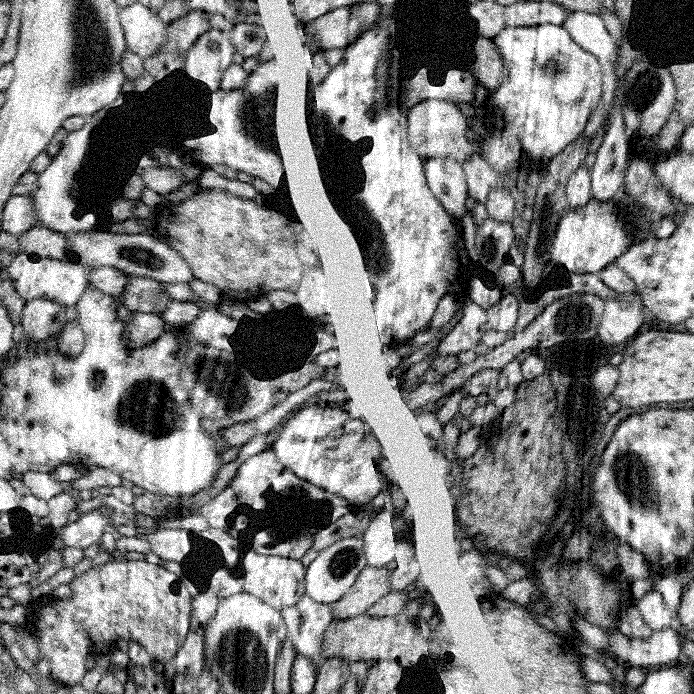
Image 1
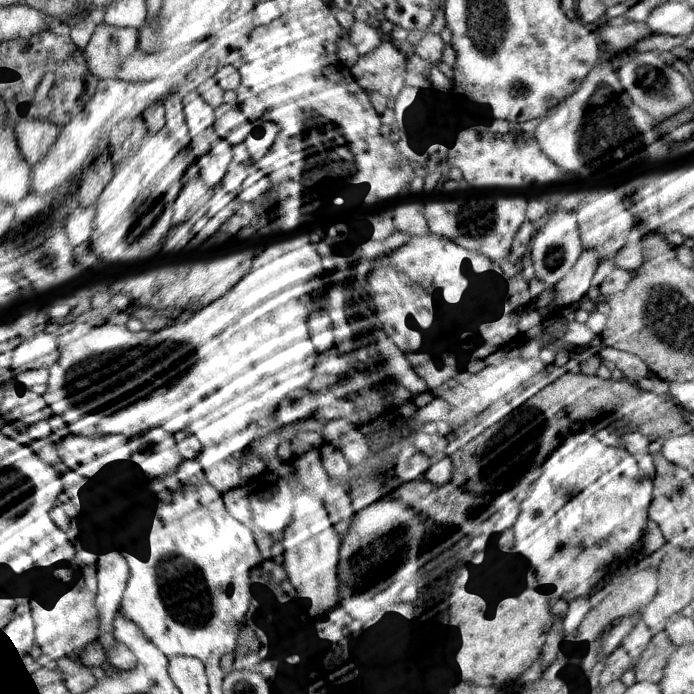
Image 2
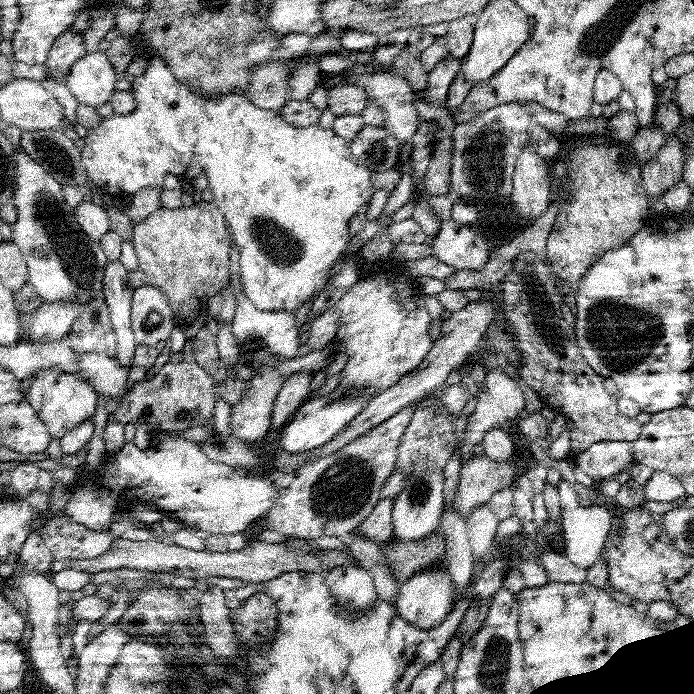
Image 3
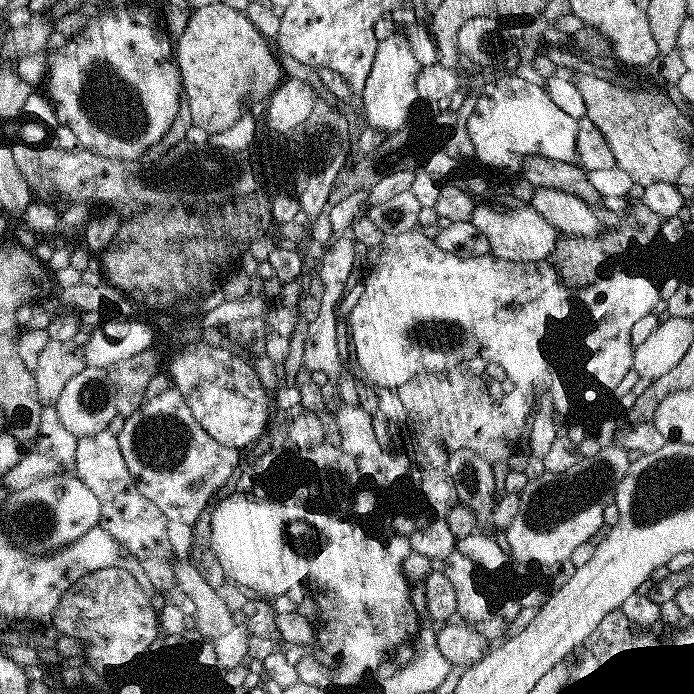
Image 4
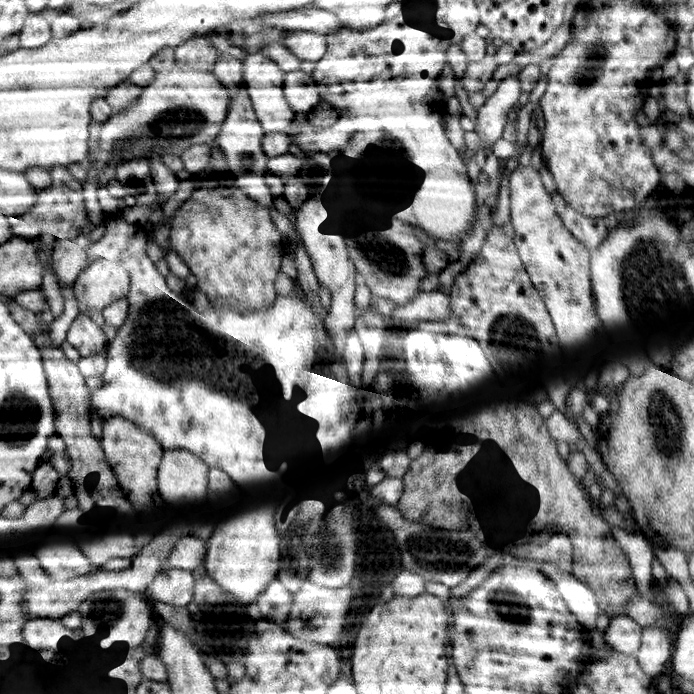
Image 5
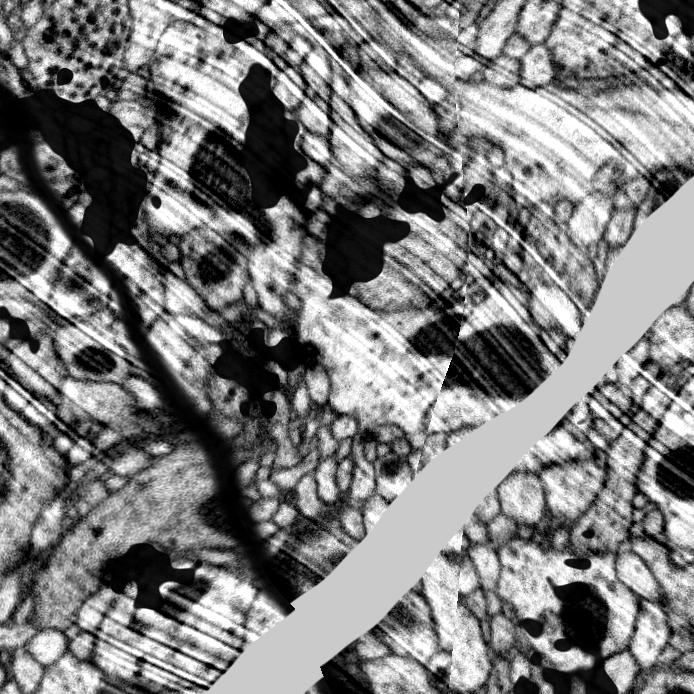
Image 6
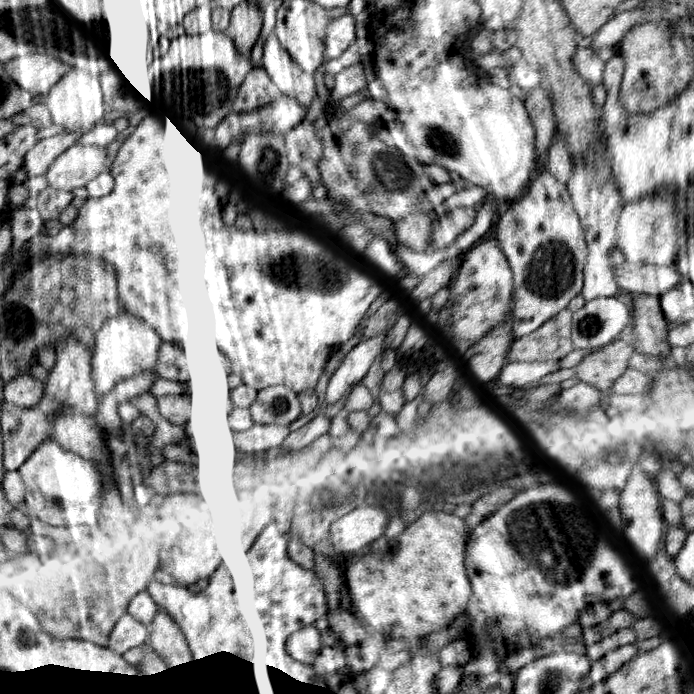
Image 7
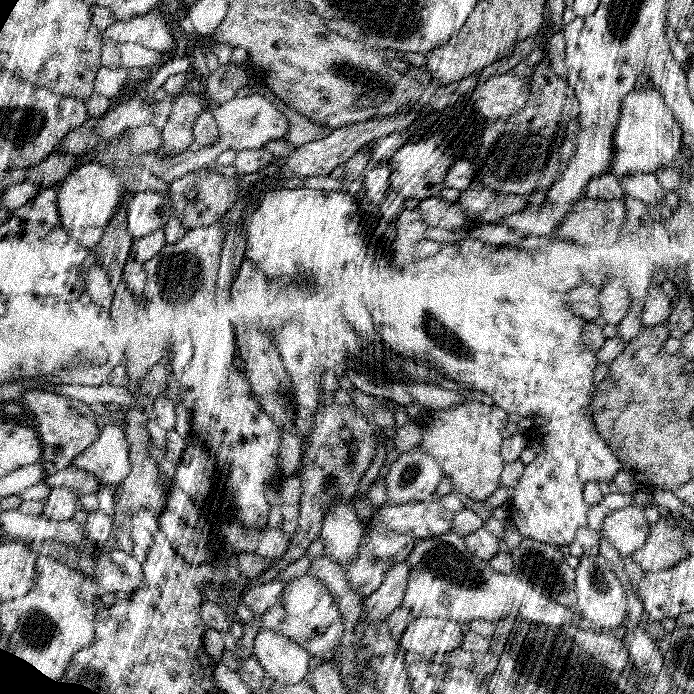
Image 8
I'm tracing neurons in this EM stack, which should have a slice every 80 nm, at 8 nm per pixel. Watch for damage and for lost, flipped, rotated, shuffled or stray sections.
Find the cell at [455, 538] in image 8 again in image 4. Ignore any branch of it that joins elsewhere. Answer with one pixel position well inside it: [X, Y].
[554, 513]

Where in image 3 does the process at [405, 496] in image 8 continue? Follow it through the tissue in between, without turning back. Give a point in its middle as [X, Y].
[151, 318]

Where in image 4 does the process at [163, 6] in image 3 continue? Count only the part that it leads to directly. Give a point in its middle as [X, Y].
[582, 259]

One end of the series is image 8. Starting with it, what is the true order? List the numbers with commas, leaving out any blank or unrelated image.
8, 3, 7, 4, 1, 5, 6, 2

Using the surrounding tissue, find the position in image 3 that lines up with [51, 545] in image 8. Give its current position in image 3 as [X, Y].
[31, 623]

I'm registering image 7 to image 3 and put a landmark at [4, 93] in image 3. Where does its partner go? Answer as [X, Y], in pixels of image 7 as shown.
[60, 92]

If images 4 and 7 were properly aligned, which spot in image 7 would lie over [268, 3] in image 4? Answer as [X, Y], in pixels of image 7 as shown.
[328, 634]

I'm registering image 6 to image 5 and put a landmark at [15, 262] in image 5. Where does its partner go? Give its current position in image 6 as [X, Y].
[679, 336]

